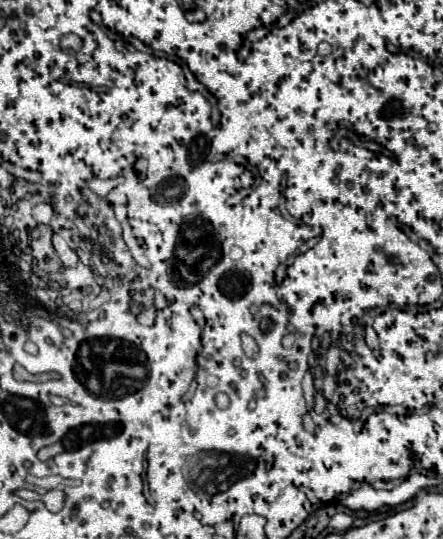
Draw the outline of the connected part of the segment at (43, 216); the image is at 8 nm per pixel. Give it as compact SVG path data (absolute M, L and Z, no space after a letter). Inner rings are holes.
M40 203L40 205L36 205L32 209L32 215L34 215L34 219L39 224L48 225L50 219L52 219L52 213L54 213L52 203Z

